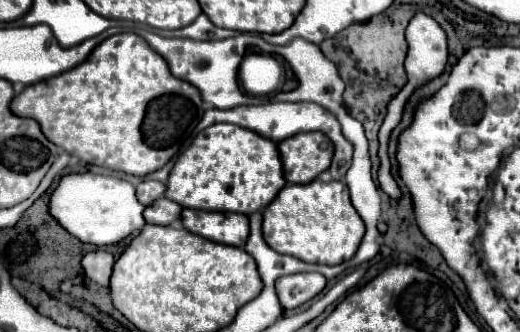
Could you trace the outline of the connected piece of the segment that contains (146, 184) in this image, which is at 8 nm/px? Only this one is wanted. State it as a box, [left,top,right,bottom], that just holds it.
[136,181,166,205]

